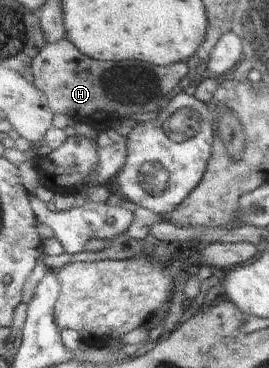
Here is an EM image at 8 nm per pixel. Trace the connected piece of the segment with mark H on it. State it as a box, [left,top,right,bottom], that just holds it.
[32,39,193,121]

